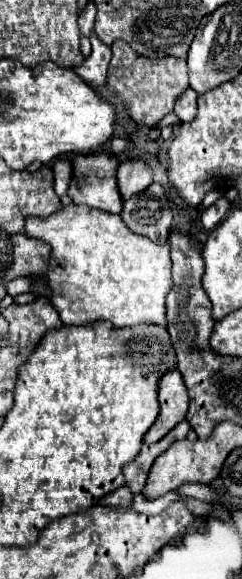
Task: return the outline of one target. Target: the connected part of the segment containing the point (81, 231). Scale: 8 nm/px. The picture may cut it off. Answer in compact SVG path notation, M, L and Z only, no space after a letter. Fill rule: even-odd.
M63 206L47 218L27 218L25 234L35 240L43 240L51 246L49 268L45 276L31 276L43 280L49 288L47 300L57 310L63 324L91 324L95 320L109 320L115 326L135 326L141 322L155 322L165 326L165 296L173 286L169 242L157 244L149 238L141 238L125 228L119 214L107 214L89 206Z

